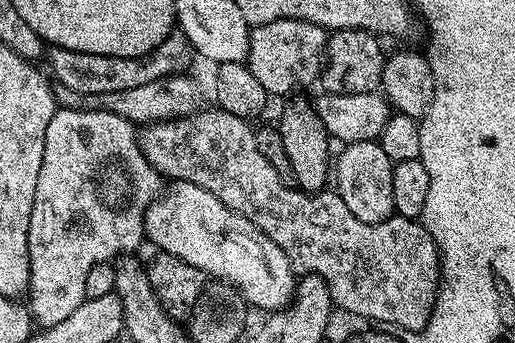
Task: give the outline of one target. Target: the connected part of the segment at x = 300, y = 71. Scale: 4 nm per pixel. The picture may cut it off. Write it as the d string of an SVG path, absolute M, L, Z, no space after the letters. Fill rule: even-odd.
M283 19L272 21L270 25L258 25L251 28L246 42L250 45L247 57L249 69L262 81L262 89L266 89L269 96L288 95L306 91L320 91L321 80L324 78L324 61L330 35L323 27L313 26L312 31L312 75L316 79L304 80L304 30L306 24L303 19Z

